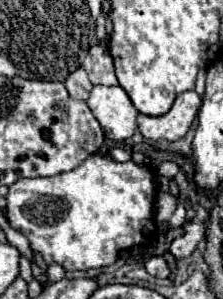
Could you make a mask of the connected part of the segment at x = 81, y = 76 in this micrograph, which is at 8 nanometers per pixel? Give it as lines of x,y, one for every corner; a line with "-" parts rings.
77,68
77,70
65,80
65,88
67,88
67,92
69,92
71,98
75,98
75,100
87,100
93,84
89,82
87,72
85,72
83,68

